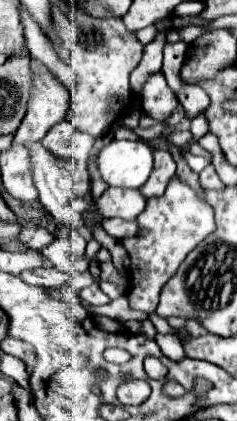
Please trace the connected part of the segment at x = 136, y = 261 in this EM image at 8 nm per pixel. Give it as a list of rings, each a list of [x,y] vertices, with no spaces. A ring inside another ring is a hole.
[[[173,178],[163,196],[147,200],[147,208],[141,212],[137,222],[139,234],[121,242],[131,258],[131,266],[127,270],[129,308],[149,314],[149,320],[155,324],[159,334],[171,334],[175,330],[167,324],[167,320],[155,316],[159,294],[167,280],[175,276],[185,256],[211,232],[215,232],[213,208],[203,198],[199,198],[189,184],[183,184],[179,178]]]

